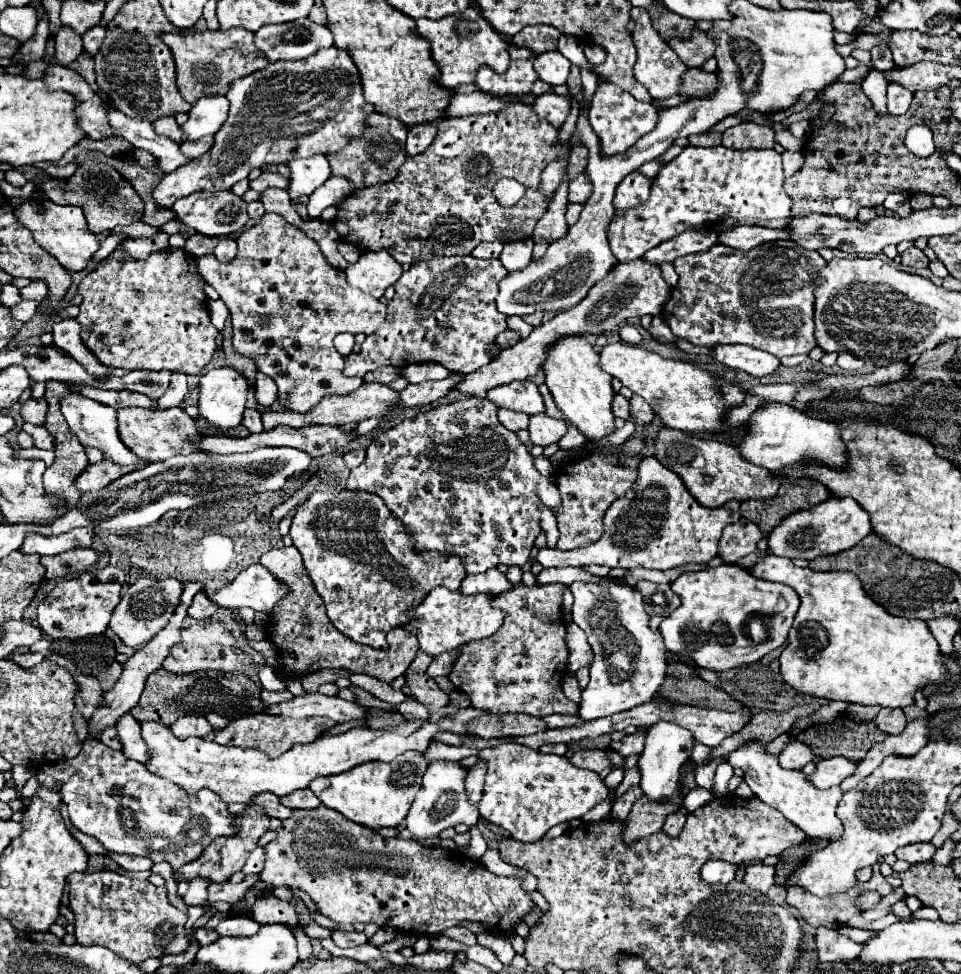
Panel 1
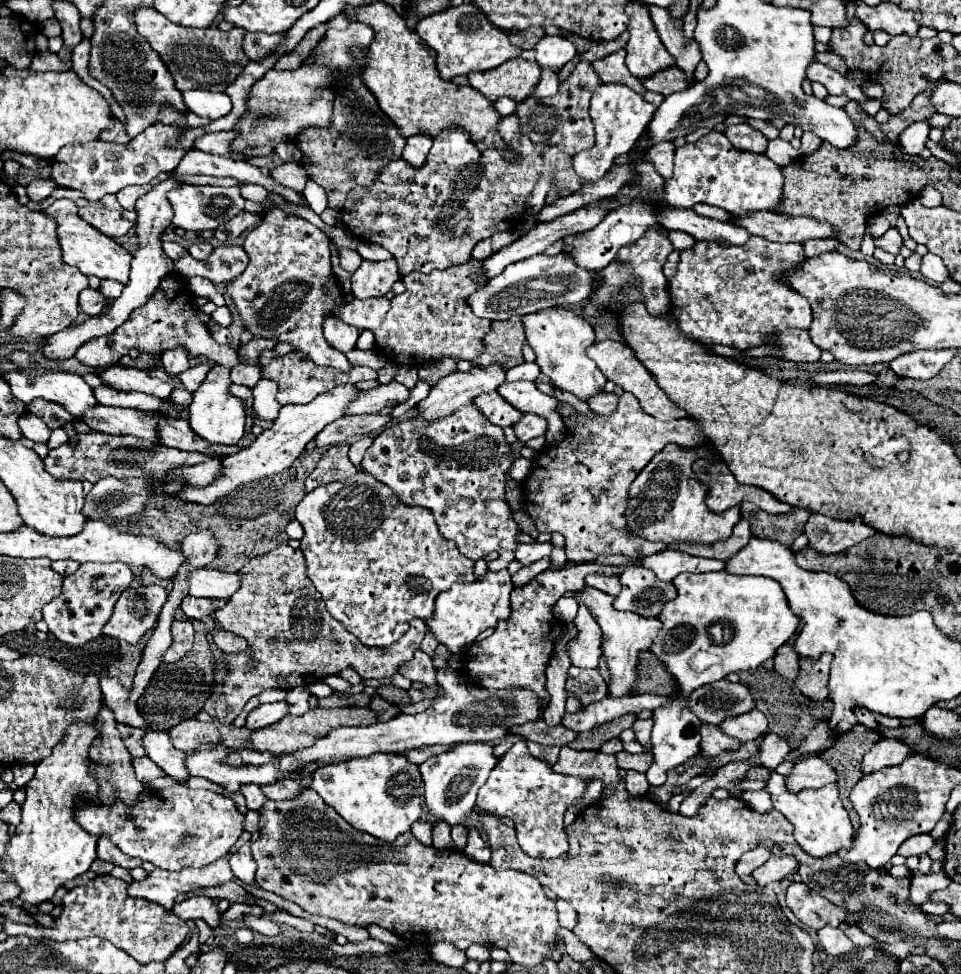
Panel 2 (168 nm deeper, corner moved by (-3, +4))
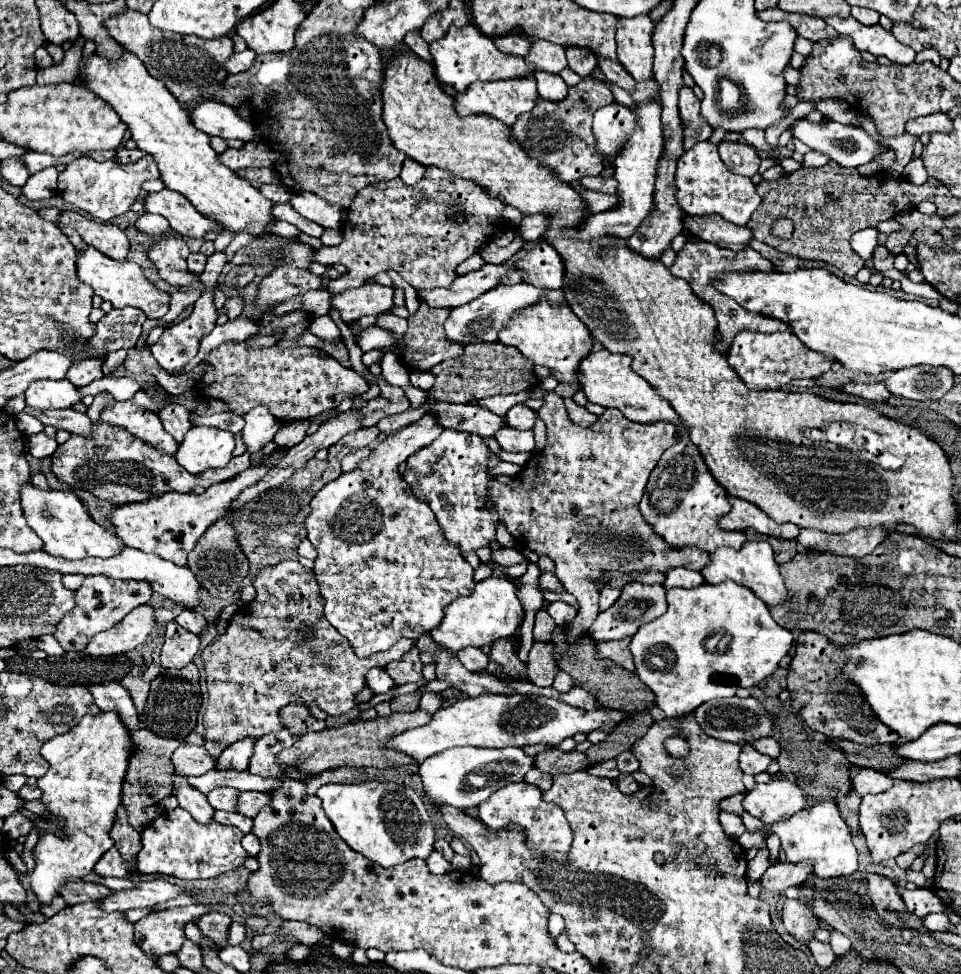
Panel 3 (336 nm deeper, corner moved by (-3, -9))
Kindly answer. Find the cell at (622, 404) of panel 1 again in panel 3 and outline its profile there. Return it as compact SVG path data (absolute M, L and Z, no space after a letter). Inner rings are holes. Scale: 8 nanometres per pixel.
M567 398L567 400L565 400L565 404L567 404L567 412L569 412L569 416L571 416L571 418L573 418L573 422L577 422L579 426L591 426L591 424L593 424L593 422L597 422L597 418L599 418L599 416L591 414L585 406L575 404L575 402L573 402L573 398Z

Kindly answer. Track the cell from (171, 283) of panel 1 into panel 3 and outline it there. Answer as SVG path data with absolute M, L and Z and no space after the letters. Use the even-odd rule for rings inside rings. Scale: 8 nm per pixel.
M85 358L85 360L79 360L77 364L73 364L67 372L67 380L79 388L91 384L93 380L99 380L103 378L103 370L101 370L101 358Z

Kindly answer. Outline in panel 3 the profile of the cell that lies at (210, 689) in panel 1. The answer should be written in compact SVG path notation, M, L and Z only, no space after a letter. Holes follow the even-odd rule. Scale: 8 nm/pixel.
M191 662L181 670L163 670L153 682L149 690L149 698L139 716L141 726L149 728L157 736L165 736L171 740L185 740L187 734L195 730L197 712L201 706L201 690L199 690L199 668Z

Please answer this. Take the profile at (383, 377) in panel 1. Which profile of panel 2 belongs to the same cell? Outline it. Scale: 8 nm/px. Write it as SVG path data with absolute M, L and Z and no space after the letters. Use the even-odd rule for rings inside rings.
M265 349L265 351L259 353L259 367L261 367L263 379L271 379L271 381L277 383L277 387L279 387L277 401L281 405L309 403L311 399L333 389L335 385L359 383L359 381L365 381L365 379L377 379L377 371L373 371L369 367L353 365L349 371L339 371L339 369L333 369L333 367L321 367L321 365L313 363L305 353L295 353L295 351L291 351L287 355L277 355L275 349Z

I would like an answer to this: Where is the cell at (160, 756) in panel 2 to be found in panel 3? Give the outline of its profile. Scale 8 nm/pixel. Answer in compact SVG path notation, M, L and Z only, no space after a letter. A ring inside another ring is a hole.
M173 776L173 786L177 788L175 796L179 800L179 806L183 810L187 810L195 820L199 820L201 824L207 824L213 818L213 806L209 804L207 796L203 792L197 792L197 788L187 784L185 776Z

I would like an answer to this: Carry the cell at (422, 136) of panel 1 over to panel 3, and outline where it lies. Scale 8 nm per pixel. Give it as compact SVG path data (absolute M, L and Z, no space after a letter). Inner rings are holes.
M405 158L403 170L401 170L401 174L399 174L405 184L409 184L409 186L417 184L417 182L423 178L423 174L425 174L425 166L423 166L423 164L417 164L413 158Z

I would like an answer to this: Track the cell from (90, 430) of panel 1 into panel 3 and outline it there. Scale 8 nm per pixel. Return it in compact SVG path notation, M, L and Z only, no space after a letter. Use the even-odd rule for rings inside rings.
M39 380L35 382L35 410L63 410L81 402L79 388L69 380Z

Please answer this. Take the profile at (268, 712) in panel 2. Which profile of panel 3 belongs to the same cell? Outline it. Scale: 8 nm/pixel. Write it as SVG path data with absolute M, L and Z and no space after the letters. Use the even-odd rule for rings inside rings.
M237 740L225 748L225 752L217 758L217 768L235 768L245 770L249 766L249 756L253 756L253 744L257 740Z

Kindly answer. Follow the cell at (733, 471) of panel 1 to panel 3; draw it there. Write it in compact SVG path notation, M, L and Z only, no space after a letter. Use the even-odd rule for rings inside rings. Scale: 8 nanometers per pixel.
M729 496L729 504L731 504L731 512L725 514L719 520L719 526L723 530L753 528L753 530L757 530L761 534L777 536L777 538L787 538L787 540L793 540L793 538L799 536L799 530L801 530L799 526L795 526L795 524L777 524L761 508L757 508L755 504L751 504L747 500Z

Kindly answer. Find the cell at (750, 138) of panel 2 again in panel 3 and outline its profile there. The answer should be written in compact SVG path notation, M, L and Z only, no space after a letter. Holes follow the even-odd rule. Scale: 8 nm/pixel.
M721 142L719 156L731 172L737 172L737 174L749 176L749 178L759 172L761 158L755 152L755 148L745 142Z

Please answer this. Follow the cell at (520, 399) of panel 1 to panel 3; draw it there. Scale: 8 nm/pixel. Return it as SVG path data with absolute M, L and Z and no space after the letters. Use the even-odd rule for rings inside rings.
M515 404L513 408L509 408L505 420L507 420L507 424L509 424L511 428L515 428L515 430L529 430L529 428L533 428L537 416L535 416L535 412L533 412L529 406L525 406L525 404Z

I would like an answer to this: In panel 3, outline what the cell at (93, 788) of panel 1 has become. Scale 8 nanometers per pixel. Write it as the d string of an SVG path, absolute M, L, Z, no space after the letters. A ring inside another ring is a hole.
M175 808L169 814L161 814L153 824L143 830L143 850L137 854L137 870L141 874L165 874L181 880L195 878L217 878L247 858L241 846L243 832L235 826L225 826L215 820L201 824L189 816L183 808Z

